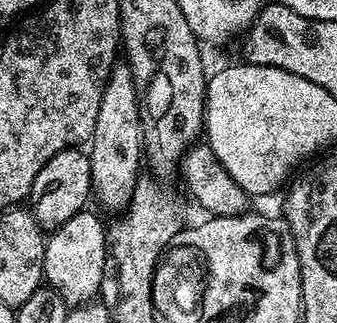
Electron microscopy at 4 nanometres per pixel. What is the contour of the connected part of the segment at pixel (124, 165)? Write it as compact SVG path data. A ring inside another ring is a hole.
M119 59L116 60L112 70L109 71L107 81L103 82L103 93L99 97L99 106L97 107L97 123L93 127L93 135L89 142L92 171L91 187L94 200L99 200L107 209L125 210L130 202L134 183L141 174L139 161L141 165L141 158L144 156L144 153L143 119L139 116L139 96L137 95L137 87L133 79L133 71L127 66L126 60Z

